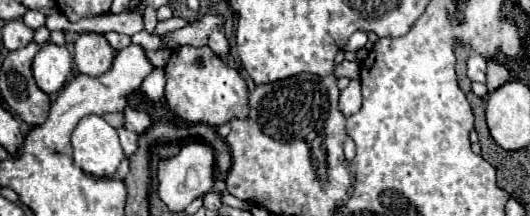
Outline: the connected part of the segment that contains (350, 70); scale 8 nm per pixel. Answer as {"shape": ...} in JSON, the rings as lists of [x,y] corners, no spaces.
{"shape":[[[343,60],[337,68],[335,68],[335,76],[341,78],[341,76],[347,76],[347,78],[357,78],[359,76],[359,66],[355,62],[349,62],[349,60]]]}

